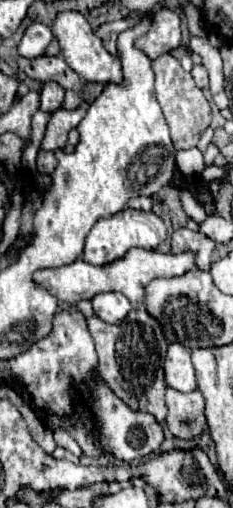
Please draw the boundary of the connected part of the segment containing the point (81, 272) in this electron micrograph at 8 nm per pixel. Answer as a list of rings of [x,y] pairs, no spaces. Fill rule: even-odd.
[[[133,248],[125,254],[125,258],[115,260],[113,264],[107,266],[93,266],[89,262],[77,260],[73,264],[61,266],[61,268],[45,268],[37,270],[33,274],[33,280],[41,284],[43,288],[49,288],[61,300],[63,306],[73,306],[73,302],[79,300],[91,300],[99,292],[121,292],[133,306],[141,306],[145,302],[145,288],[151,280],[155,278],[173,278],[173,276],[183,276],[185,272],[195,268],[195,254],[193,252],[181,252],[181,254],[161,254],[155,250],[143,250],[143,248]]]

